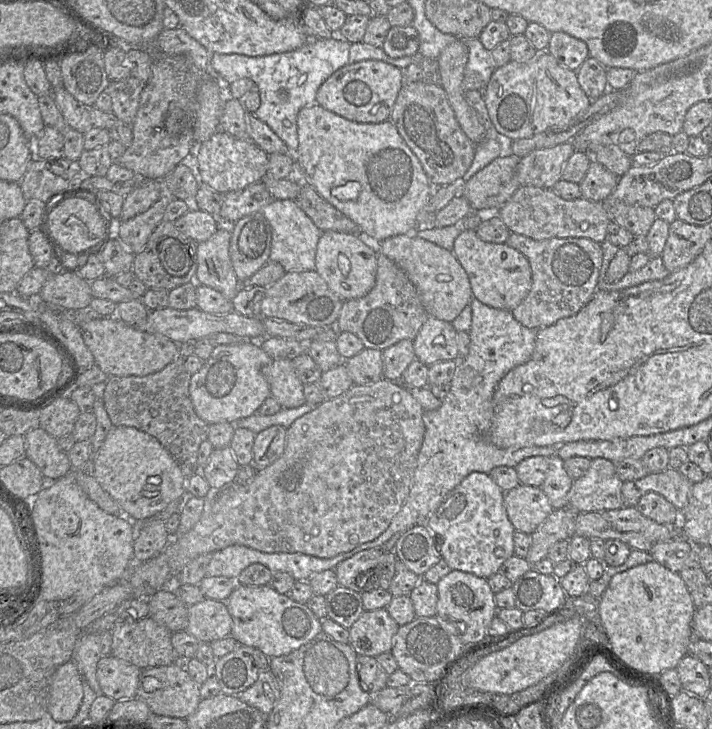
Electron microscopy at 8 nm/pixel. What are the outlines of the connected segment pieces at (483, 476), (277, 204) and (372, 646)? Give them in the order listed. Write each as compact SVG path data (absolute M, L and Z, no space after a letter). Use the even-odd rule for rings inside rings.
M472 472L448 493L426 520L429 530L440 536L440 553L451 570L488 579L514 555L516 530L507 515L504 493L488 473Z
M275 199L262 209L272 227L270 260L280 263L286 272L316 270L316 250L322 231L293 199Z
M386 608L365 610L349 628L349 644L359 656L376 657L381 653L391 651L398 628L398 623Z

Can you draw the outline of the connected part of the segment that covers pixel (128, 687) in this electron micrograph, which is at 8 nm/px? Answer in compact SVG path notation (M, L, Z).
M103 656L97 664L97 679L103 695L114 701L135 698L141 668L115 656Z

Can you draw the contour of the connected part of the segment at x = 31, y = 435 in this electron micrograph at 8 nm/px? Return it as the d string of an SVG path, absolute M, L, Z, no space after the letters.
M41 427L29 430L25 435L25 456L30 459L48 481L55 481L71 470L68 454L57 444L57 438Z

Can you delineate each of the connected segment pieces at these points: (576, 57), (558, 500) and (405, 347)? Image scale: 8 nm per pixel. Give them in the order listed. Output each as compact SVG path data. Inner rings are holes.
M554 32L545 50L551 54L559 65L577 71L590 56L587 45L580 39L564 32Z
M557 455L550 456L546 478L540 487L554 510L568 507L568 494L572 484L573 479L564 468L564 460Z
M401 340L384 349L382 355L383 378L400 382L406 368L416 359L413 340Z

